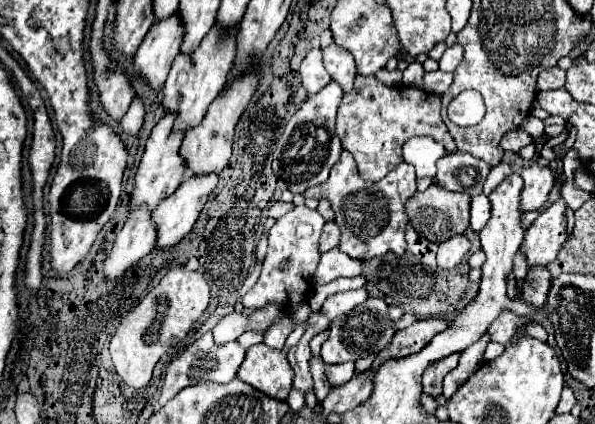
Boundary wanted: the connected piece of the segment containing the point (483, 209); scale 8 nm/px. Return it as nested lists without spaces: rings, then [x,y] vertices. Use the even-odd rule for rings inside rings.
[[[481,193],[471,201],[471,229],[479,231],[491,217],[491,203],[489,199]]]

